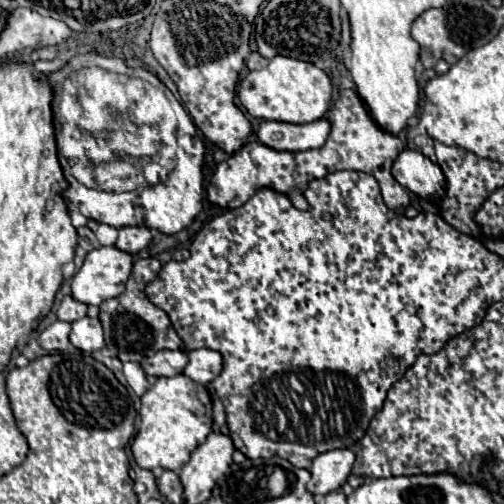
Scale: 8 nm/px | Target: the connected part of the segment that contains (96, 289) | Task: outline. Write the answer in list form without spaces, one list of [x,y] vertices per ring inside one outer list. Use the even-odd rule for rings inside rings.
[[[102,246],[88,252],[82,268],[72,278],[72,298],[84,304],[102,304],[124,292],[124,284],[132,270],[132,256]]]

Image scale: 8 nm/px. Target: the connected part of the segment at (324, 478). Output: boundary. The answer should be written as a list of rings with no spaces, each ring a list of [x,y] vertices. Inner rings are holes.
[[[342,448],[342,450],[334,450],[334,452],[324,452],[322,456],[316,456],[314,462],[312,462],[312,468],[310,468],[310,482],[308,482],[308,492],[318,496],[326,496],[334,490],[338,490],[350,470],[352,470],[352,464],[354,464],[354,452],[348,450],[348,448]]]

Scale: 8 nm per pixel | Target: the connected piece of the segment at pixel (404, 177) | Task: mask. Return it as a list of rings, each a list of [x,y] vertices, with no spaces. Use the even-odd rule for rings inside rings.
[[[402,150],[392,164],[394,178],[408,190],[424,198],[440,198],[444,194],[444,174],[422,152]]]

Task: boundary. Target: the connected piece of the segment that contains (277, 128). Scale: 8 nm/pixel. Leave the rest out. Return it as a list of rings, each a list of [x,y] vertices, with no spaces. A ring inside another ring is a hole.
[[[326,118],[310,122],[310,124],[288,124],[288,122],[262,122],[256,138],[268,148],[274,150],[312,150],[320,148],[330,132],[330,124]]]

